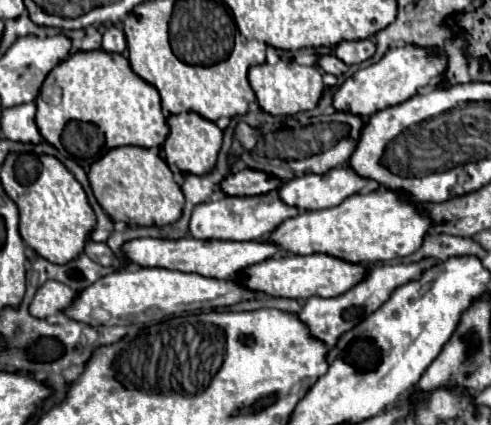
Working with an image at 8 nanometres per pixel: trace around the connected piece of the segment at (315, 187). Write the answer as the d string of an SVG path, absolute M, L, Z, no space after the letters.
M340 165L324 175L310 173L294 177L286 181L278 193L284 203L294 205L300 211L312 211L340 205L346 197L358 193L366 183L368 179L360 177L350 165Z

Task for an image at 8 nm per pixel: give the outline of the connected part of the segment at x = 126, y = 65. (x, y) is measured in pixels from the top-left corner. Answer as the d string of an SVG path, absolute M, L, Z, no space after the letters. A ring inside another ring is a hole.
M78 51L70 55L66 61L56 65L46 77L42 91L36 99L36 107L38 107L36 125L40 135L50 145L54 145L62 155L66 155L68 151L68 155L76 159L76 123L70 121L94 123L104 133L100 143L82 143L82 159L76 161L98 159L106 151L124 145L136 145L144 149L162 147L168 137L168 123L162 113L160 95L156 87L146 83L142 77L138 77L132 71L130 61L118 53ZM62 137L68 143L66 145L68 149L64 149ZM104 139L106 139L106 147L104 147Z

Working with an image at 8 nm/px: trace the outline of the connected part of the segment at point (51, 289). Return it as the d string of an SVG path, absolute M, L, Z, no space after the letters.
M46 281L42 285L30 305L30 313L38 319L46 319L50 315L62 315L74 301L76 293L58 281Z

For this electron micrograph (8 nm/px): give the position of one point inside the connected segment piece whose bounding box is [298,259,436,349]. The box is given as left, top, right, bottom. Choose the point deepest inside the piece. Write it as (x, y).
(326, 319)

